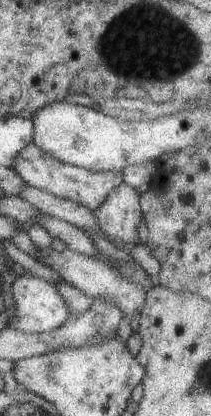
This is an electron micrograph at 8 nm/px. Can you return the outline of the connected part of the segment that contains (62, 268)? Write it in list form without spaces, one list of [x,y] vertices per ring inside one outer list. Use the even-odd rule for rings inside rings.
[[[50,248],[46,250],[38,249],[38,251],[34,251],[34,255],[37,255],[35,258],[38,263],[50,267],[64,282],[73,285],[84,295],[110,301],[112,305],[116,306],[121,311],[122,316],[126,318],[129,324],[133,326],[136,324],[136,318],[138,317],[139,309],[143,306],[146,293],[142,289],[142,286],[128,281],[123,276],[120,276],[114,268],[107,266],[105,263],[70,251],[68,248],[60,252],[55,252]]]

